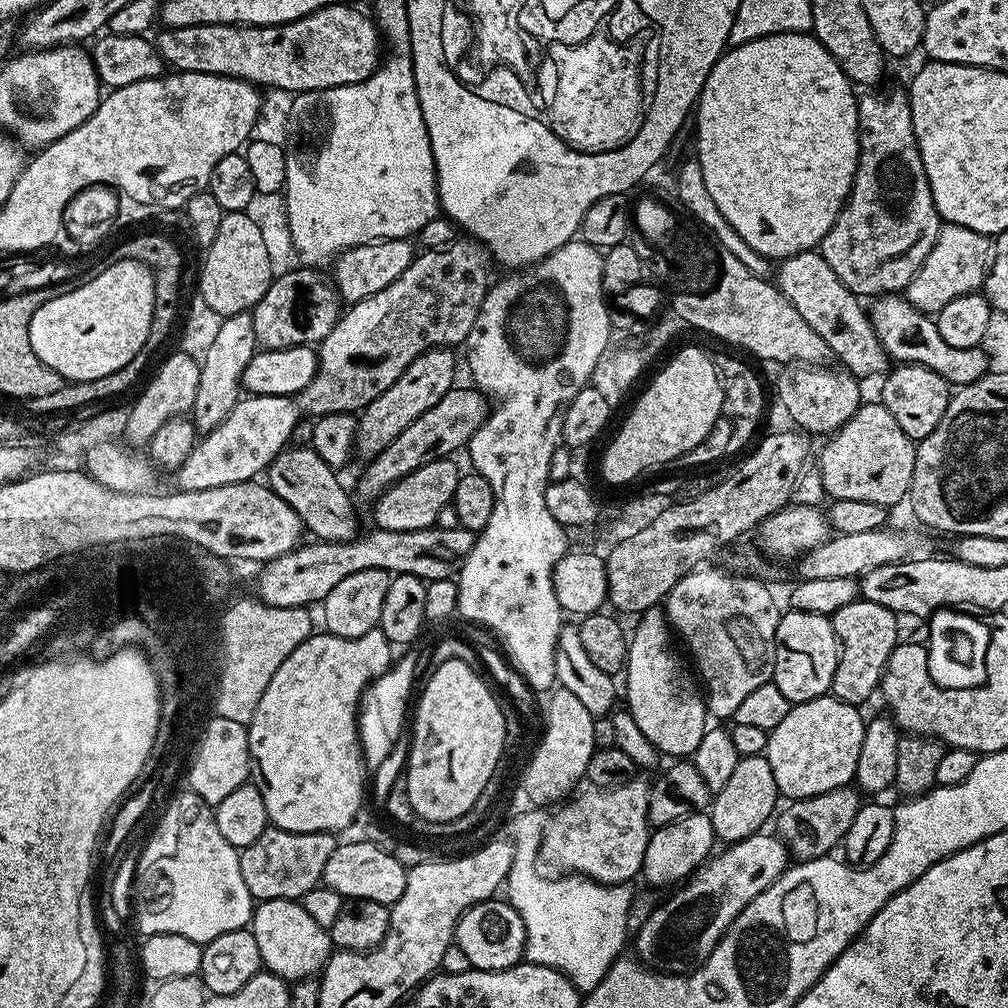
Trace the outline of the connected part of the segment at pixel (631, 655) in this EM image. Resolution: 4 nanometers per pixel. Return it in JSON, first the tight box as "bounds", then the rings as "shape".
{"bounds":[626,607,710,758],"shape":[[[663,607],[648,608],[639,617],[640,625],[631,629],[628,642],[628,662],[626,677],[628,676],[628,704],[627,711],[632,713],[634,722],[638,722],[638,730],[650,738],[656,751],[668,758],[688,758],[694,750],[698,750],[698,742],[702,742],[702,734],[710,724],[710,717],[706,711],[706,700],[703,695],[692,685],[690,677],[684,673],[680,660],[668,647],[674,641],[670,631],[668,617],[664,614]]]}

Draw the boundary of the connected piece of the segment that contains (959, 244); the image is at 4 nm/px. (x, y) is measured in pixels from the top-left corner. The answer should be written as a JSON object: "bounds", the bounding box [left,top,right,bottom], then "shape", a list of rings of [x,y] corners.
{"bounds":[906,223,990,312],"shape":[[[945,223],[938,238],[926,254],[926,262],[914,274],[906,289],[906,299],[920,312],[940,312],[954,298],[973,295],[983,285],[990,263],[990,240],[966,226]]]}

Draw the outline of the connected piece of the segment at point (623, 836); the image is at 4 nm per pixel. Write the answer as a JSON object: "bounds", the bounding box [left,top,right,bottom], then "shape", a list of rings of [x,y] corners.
{"bounds":[540,778,650,884],"shape":[[[633,778],[625,782],[625,784],[619,784],[613,788],[597,788],[593,787],[592,792],[584,792],[581,796],[573,795],[567,802],[561,803],[559,807],[555,809],[550,816],[550,823],[547,825],[544,833],[544,843],[540,845],[540,860],[543,863],[548,863],[553,868],[551,871],[556,874],[564,874],[571,870],[573,873],[587,876],[589,880],[596,880],[600,884],[628,884],[632,882],[632,879],[641,875],[644,867],[644,859],[646,858],[646,846],[648,845],[648,837],[650,835],[650,825],[648,822],[648,792],[650,789],[649,781],[641,778]]]}

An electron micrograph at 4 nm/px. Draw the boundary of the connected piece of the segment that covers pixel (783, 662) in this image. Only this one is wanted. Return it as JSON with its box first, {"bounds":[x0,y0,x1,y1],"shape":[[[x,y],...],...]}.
{"bounds":[772,610,837,704],"shape":[[[795,610],[785,611],[776,631],[776,661],[772,680],[793,704],[813,700],[831,689],[837,655],[836,635],[829,617]]]}

